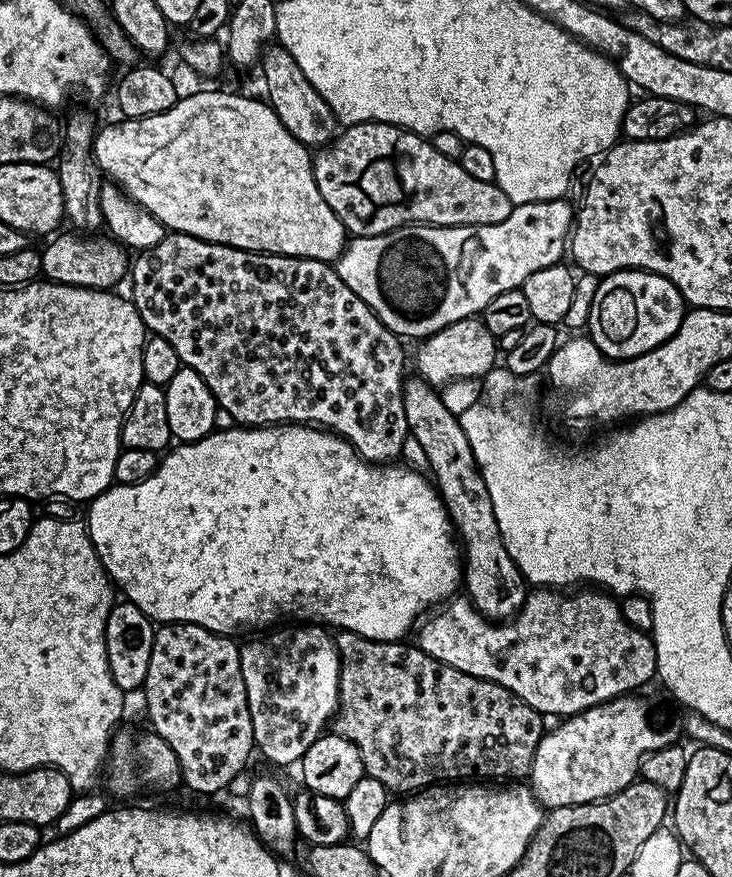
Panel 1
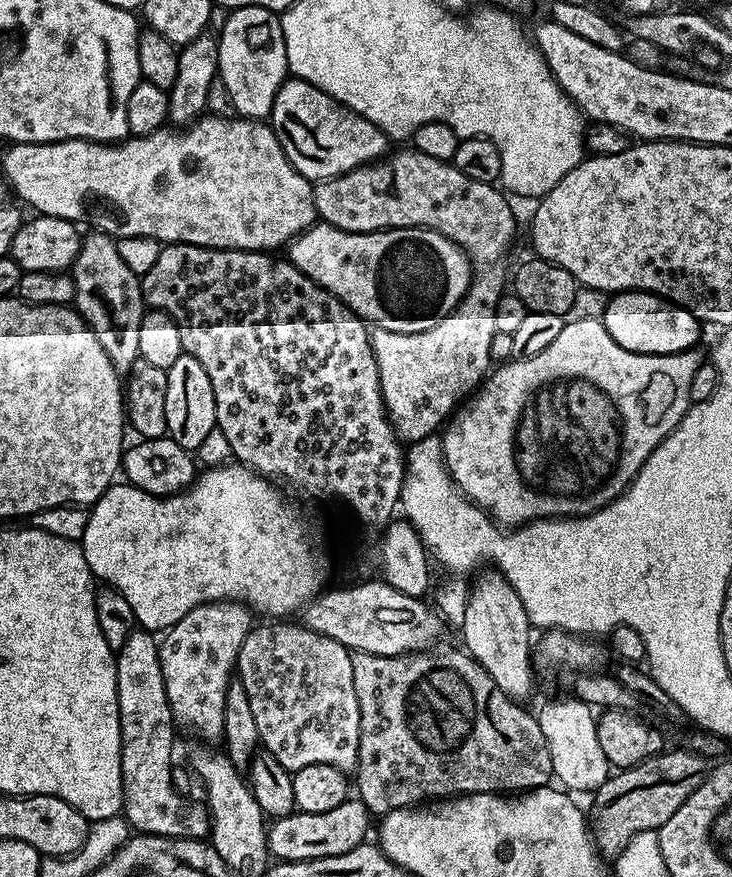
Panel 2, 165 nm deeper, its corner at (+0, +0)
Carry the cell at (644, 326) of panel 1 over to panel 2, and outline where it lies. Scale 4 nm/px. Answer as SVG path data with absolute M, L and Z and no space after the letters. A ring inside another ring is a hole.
M617 292L611 297L602 317L606 330L618 346L631 352L640 352L643 356L669 356L675 352L684 352L687 348L696 348L696 339L700 336L701 321L694 318L685 308L679 308L653 292Z

